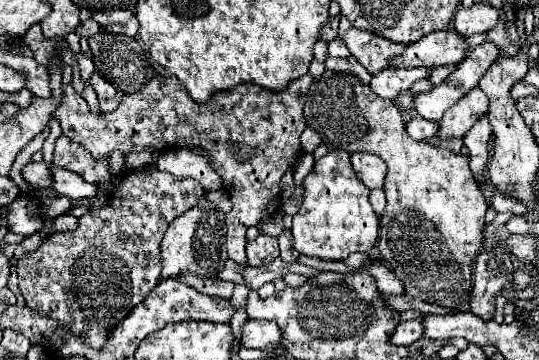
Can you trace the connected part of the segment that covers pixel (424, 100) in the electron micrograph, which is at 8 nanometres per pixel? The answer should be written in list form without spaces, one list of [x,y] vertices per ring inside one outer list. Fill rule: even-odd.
[[[495,42],[479,44],[439,86],[433,86],[429,92],[421,92],[415,96],[415,110],[423,118],[439,122],[449,106],[453,106],[459,98],[463,98],[477,86],[479,78],[499,56],[501,50],[499,46],[495,46]]]

